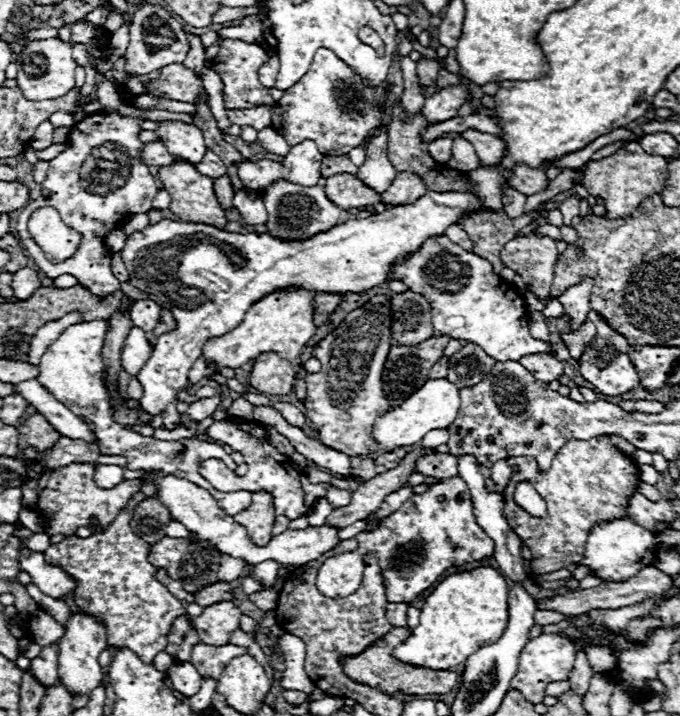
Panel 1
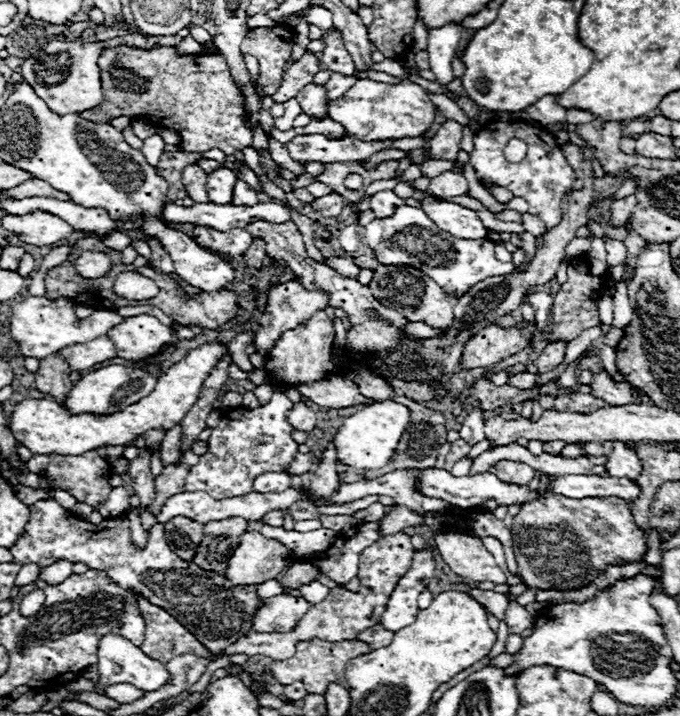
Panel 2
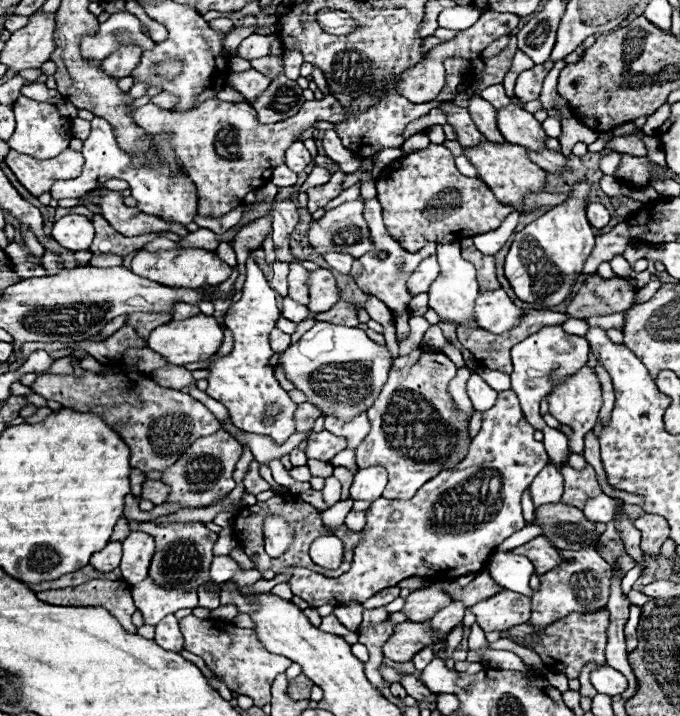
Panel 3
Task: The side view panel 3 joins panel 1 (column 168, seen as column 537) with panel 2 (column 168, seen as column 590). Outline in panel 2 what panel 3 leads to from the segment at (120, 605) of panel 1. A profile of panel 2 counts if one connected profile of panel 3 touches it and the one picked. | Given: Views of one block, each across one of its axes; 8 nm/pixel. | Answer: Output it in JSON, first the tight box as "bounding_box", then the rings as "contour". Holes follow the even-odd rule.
{"bounding_box":[10,500,264,652],"contour":[[[38,500],[30,510],[32,514],[26,524],[26,536],[22,536],[22,540],[18,540],[10,550],[20,564],[36,562],[44,568],[58,560],[70,560],[84,562],[90,570],[106,570],[116,584],[122,584],[126,590],[136,590],[160,608],[166,608],[166,612],[186,626],[210,652],[218,652],[250,632],[254,614],[264,602],[264,598],[258,596],[256,586],[234,586],[224,574],[202,570],[196,564],[178,558],[168,548],[160,524],[152,528],[148,546],[136,550],[130,542],[130,522],[126,516],[108,518],[94,526],[76,518],[56,500]]]}

